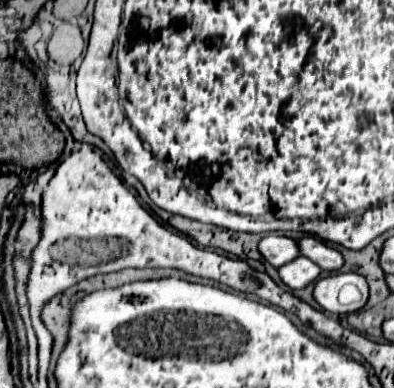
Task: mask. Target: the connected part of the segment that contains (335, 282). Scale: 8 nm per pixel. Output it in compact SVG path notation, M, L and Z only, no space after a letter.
M330 274L316 282L314 300L330 314L352 314L366 304L368 282L360 274Z

